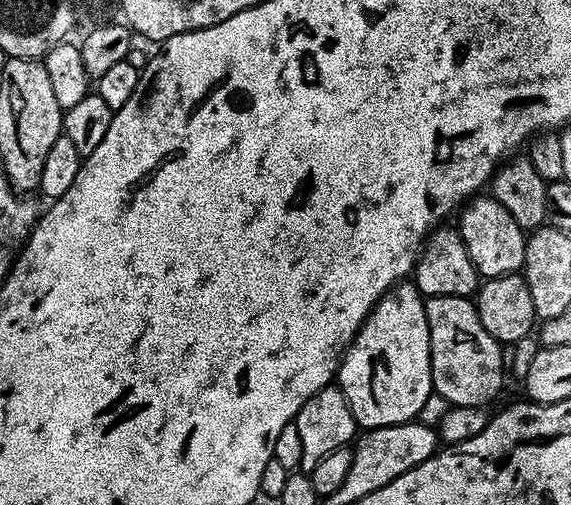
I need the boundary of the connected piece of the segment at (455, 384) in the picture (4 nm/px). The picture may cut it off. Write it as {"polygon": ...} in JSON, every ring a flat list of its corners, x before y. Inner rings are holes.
{"polygon":[[439,295,425,302,425,314,429,324,429,342,431,343,431,375,433,391,449,401,450,406,476,405,488,406,488,401,501,389,501,349,502,342,497,341,483,327,477,314,476,304,467,297]]}

